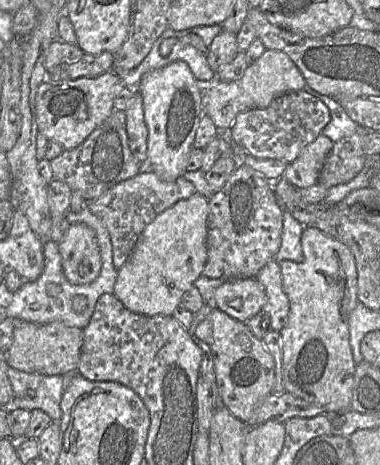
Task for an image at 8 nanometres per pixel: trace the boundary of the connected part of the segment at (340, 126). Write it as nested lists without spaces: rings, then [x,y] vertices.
[[[305,84],[302,90],[318,98],[329,109],[330,121],[322,129],[322,135],[327,136],[330,140],[336,142],[344,137],[353,135],[360,127],[348,116],[339,101],[332,97],[318,93],[307,84]]]

